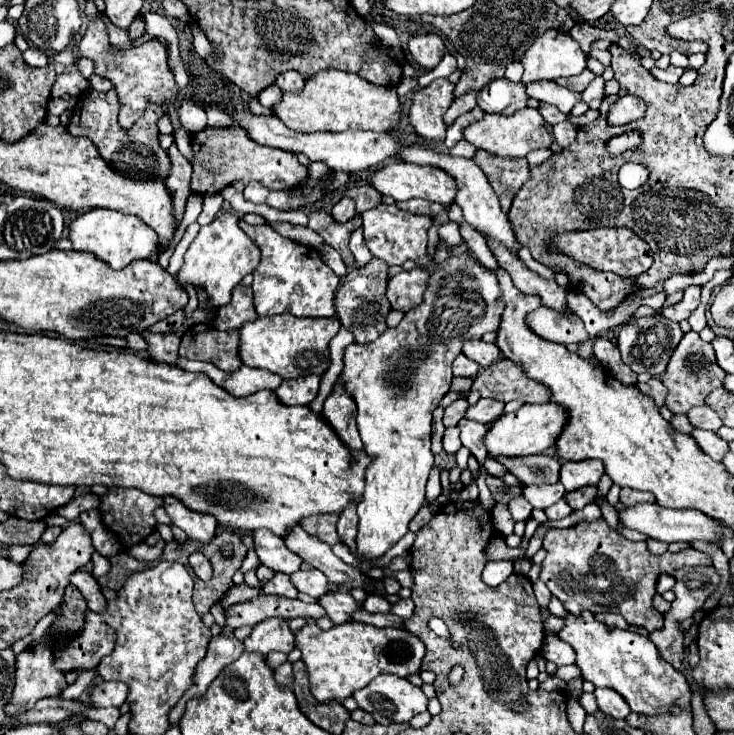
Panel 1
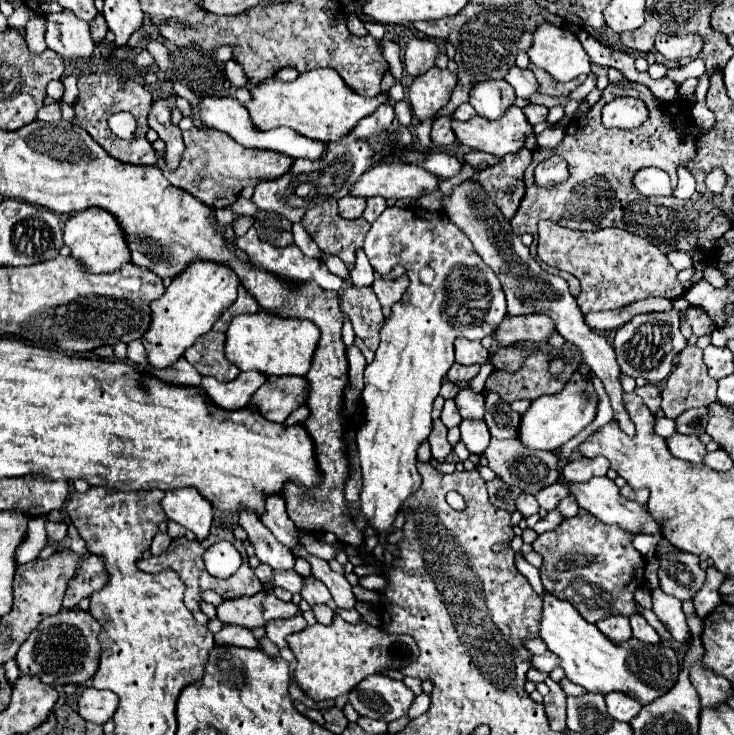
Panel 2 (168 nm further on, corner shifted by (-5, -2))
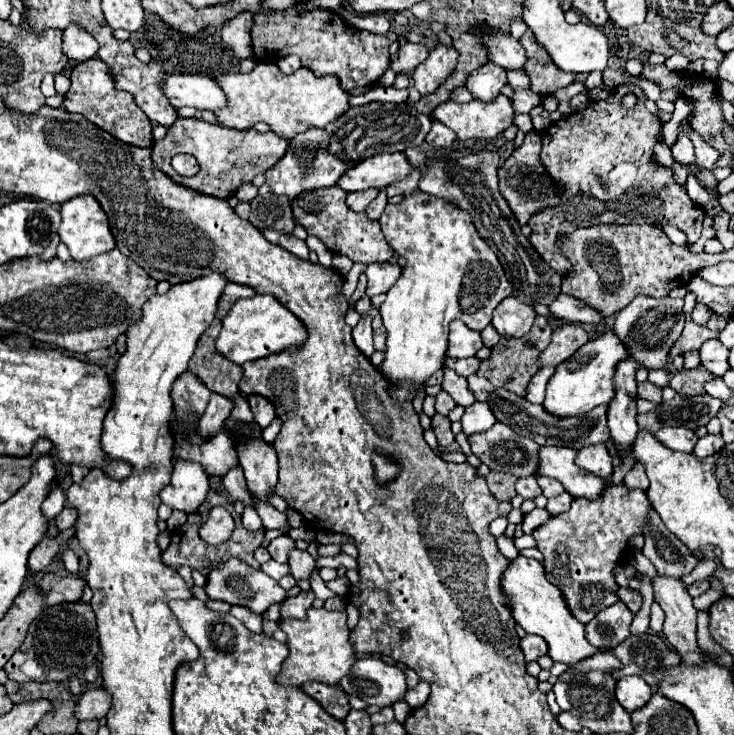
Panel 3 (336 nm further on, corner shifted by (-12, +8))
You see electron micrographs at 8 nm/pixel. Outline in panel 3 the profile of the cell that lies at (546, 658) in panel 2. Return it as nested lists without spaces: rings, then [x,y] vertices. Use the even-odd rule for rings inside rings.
[[[528,634],[526,638],[520,640],[520,648],[524,650],[526,662],[536,662],[538,658],[548,654],[548,646],[544,646],[544,640],[540,636],[532,636],[532,634]]]

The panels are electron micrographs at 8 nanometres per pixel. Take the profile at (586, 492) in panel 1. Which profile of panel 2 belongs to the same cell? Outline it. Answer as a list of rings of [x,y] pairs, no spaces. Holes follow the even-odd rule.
[[[565,496],[565,498],[559,502],[557,510],[559,510],[559,514],[561,514],[563,518],[573,518],[573,516],[579,512],[577,502],[573,500],[573,496]]]

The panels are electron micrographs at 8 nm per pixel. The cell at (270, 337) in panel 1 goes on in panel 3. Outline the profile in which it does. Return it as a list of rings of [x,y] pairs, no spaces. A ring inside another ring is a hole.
[[[256,294],[254,298],[238,300],[232,310],[222,320],[222,332],[216,340],[216,348],[222,356],[236,364],[252,362],[266,358],[270,354],[288,350],[288,348],[302,348],[306,342],[306,326],[300,322],[288,308],[284,308],[274,296],[270,294]]]

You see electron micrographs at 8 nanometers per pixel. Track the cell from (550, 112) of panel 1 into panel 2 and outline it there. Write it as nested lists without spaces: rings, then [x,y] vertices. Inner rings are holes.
[[[527,104],[527,106],[523,108],[523,114],[525,114],[525,118],[527,118],[527,122],[529,122],[529,124],[537,124],[537,122],[545,122],[545,118],[547,118],[549,110],[547,110],[545,106]]]

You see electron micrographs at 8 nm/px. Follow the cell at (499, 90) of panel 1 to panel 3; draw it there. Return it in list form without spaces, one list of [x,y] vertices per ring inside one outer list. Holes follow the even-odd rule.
[[[492,62],[474,70],[466,80],[466,88],[472,92],[472,96],[478,100],[484,100],[484,102],[496,100],[496,96],[500,94],[500,90],[506,84],[508,84],[506,70]]]

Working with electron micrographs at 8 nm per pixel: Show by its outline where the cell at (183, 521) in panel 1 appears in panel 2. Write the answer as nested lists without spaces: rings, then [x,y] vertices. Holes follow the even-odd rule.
[[[195,488],[165,492],[165,498],[161,500],[161,508],[167,520],[173,520],[183,528],[191,530],[199,540],[205,540],[209,536],[213,506]]]

